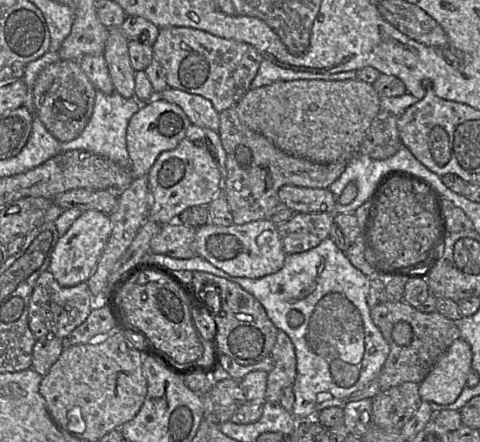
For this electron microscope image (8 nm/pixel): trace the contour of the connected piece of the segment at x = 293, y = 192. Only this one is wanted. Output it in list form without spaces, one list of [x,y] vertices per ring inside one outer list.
[[[284,185],[278,196],[295,213],[333,213],[336,204],[334,195],[328,188]]]

